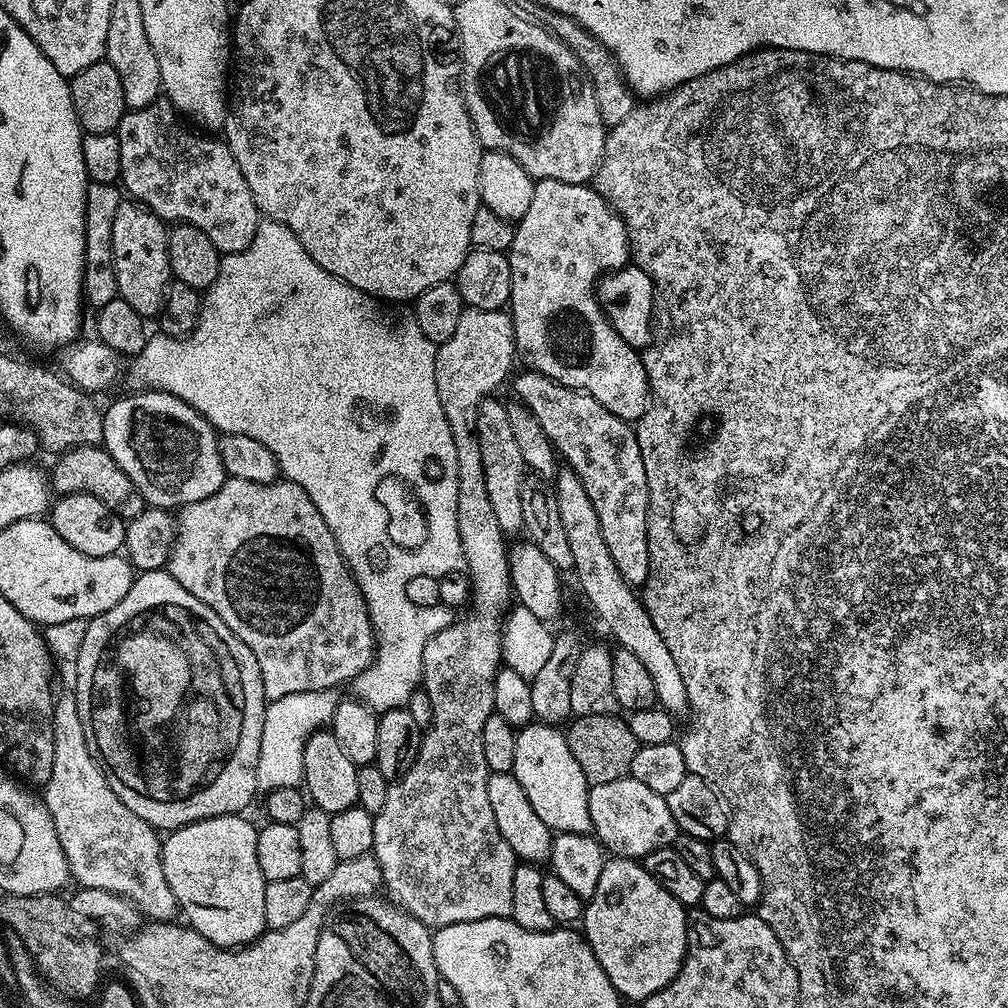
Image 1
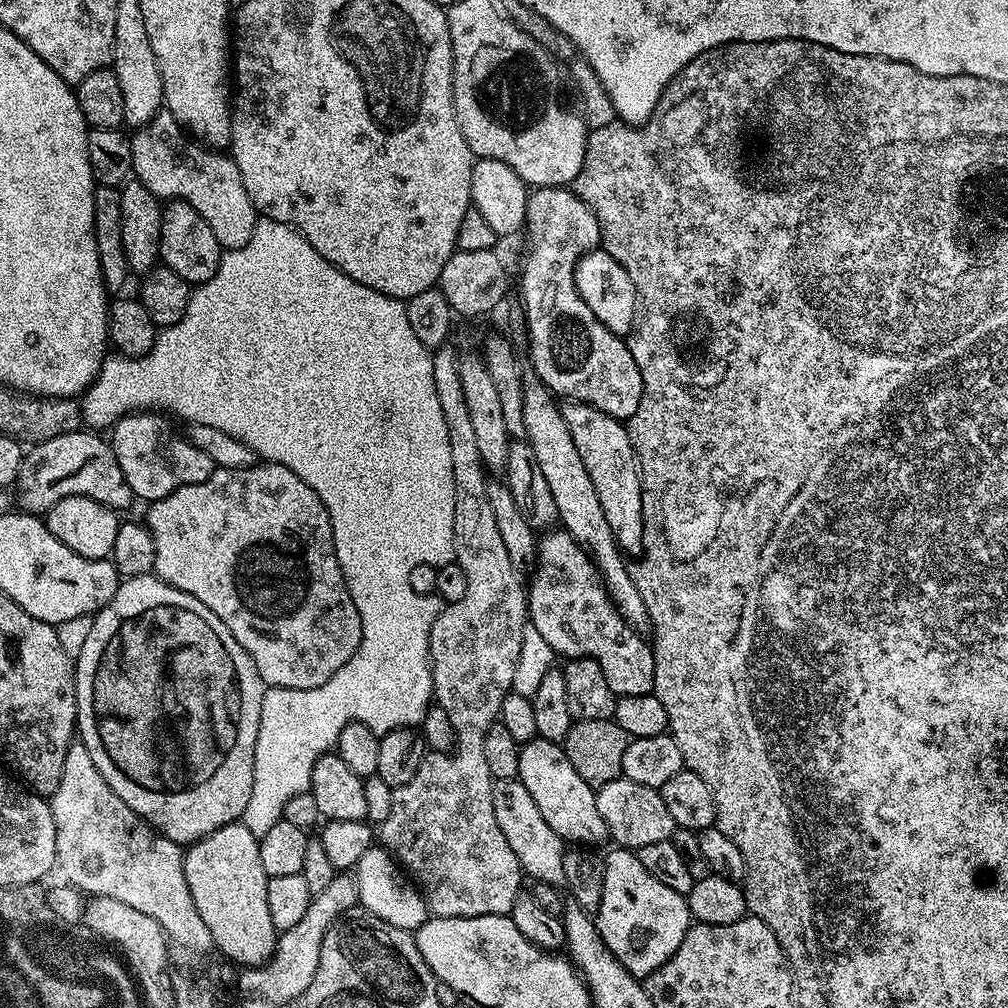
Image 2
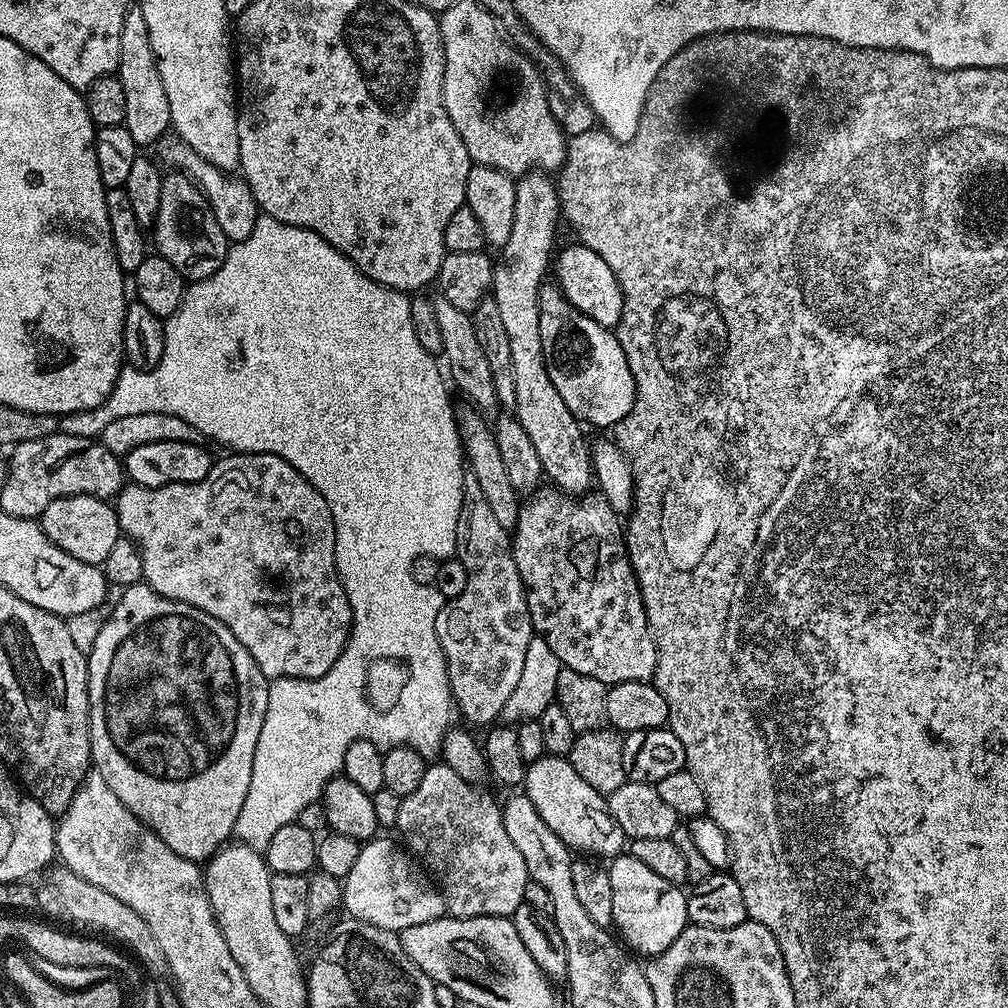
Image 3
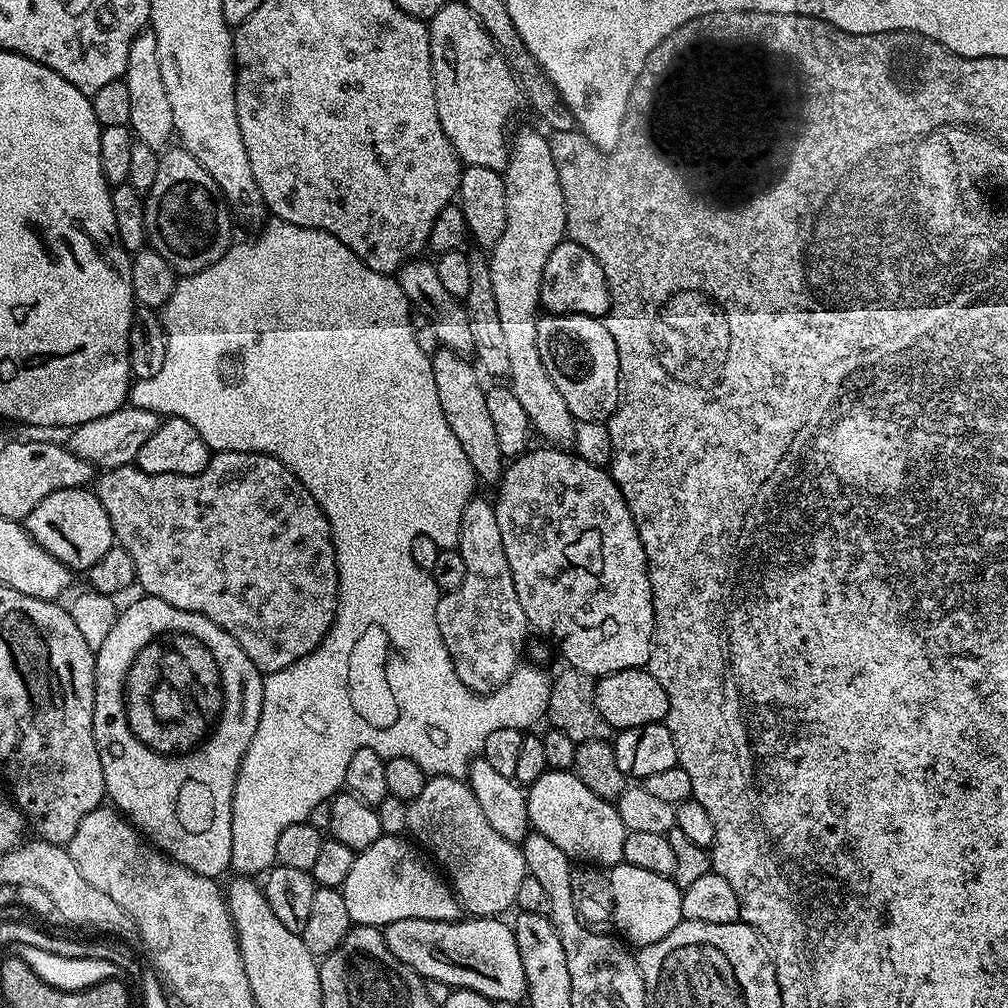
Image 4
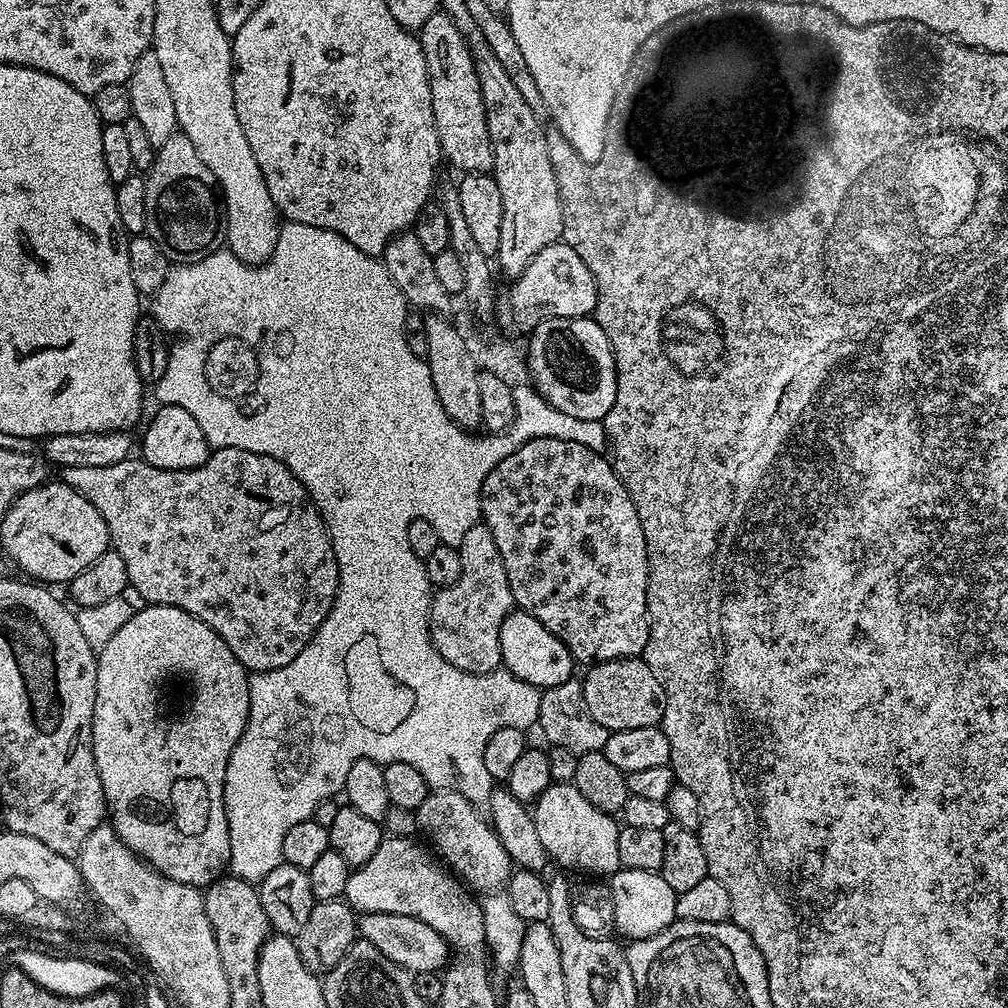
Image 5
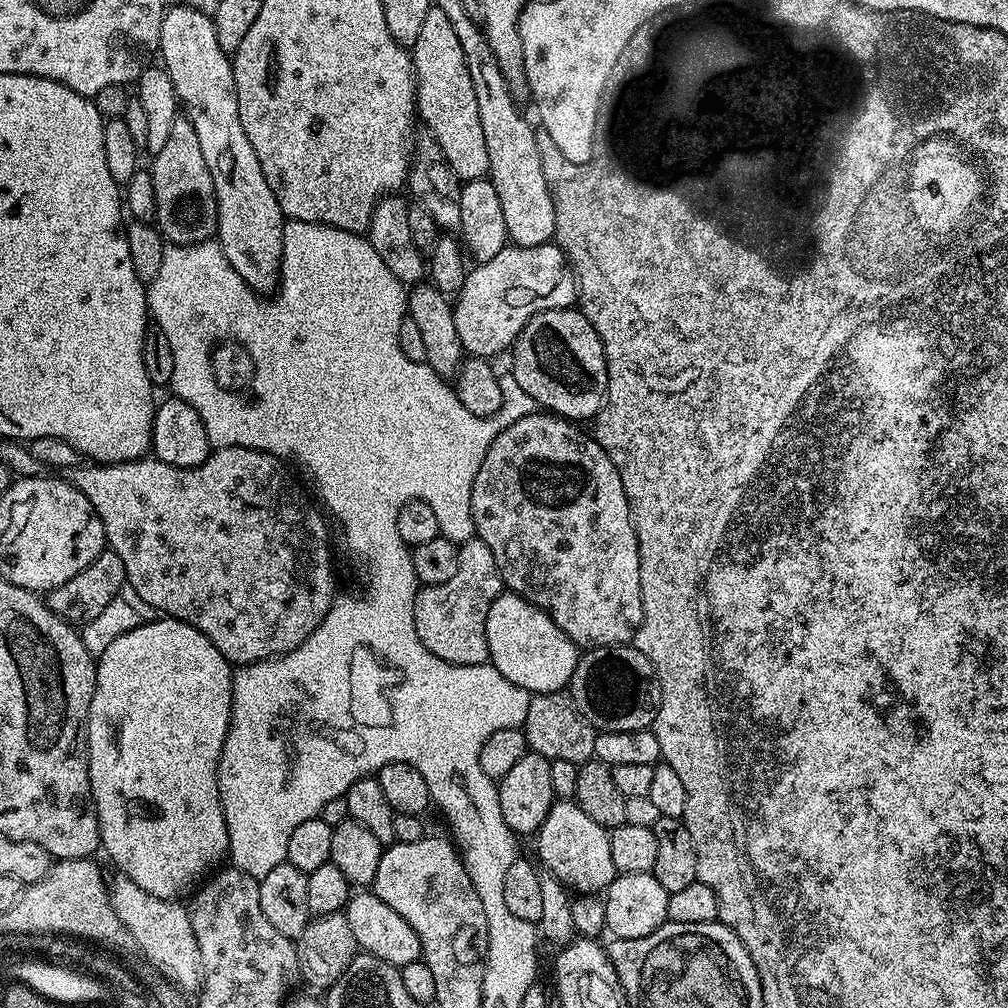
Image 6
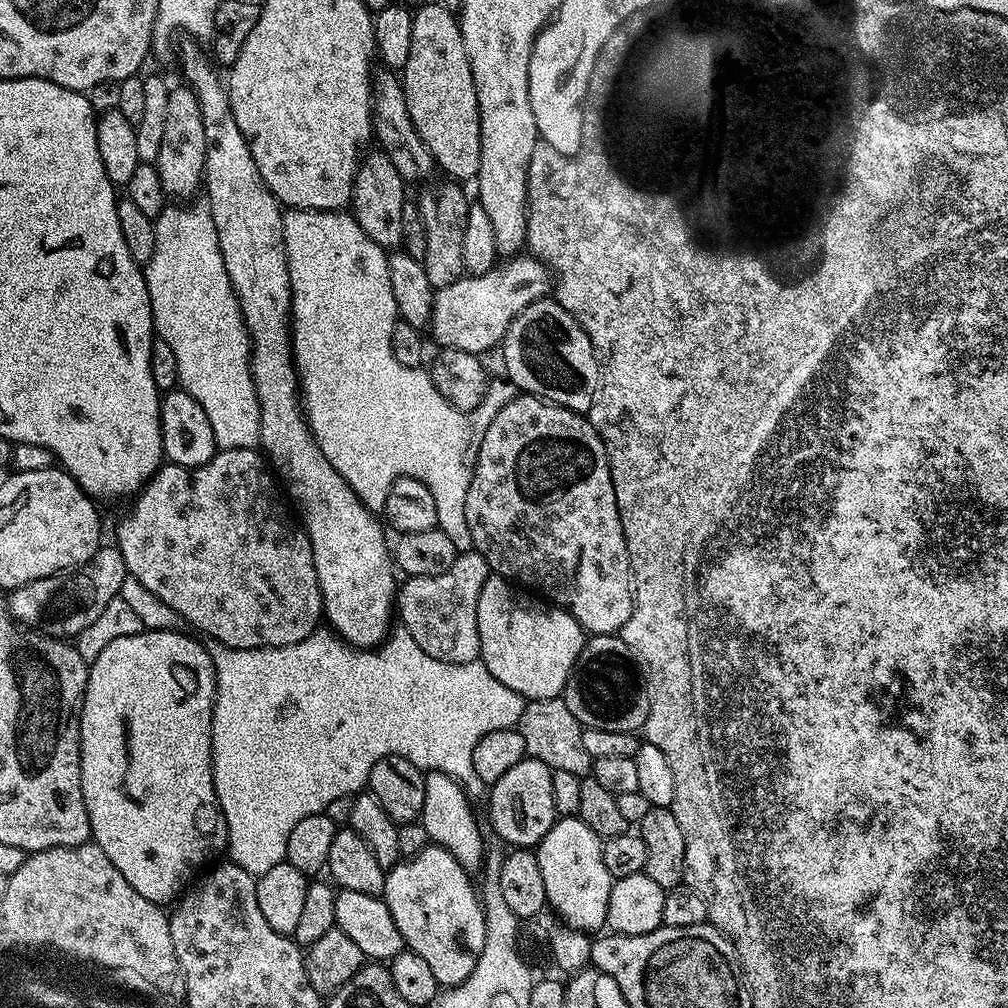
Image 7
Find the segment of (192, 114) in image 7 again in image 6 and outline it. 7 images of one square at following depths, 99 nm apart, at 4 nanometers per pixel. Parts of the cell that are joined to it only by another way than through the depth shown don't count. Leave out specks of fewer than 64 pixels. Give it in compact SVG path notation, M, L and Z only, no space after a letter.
M177 115L174 126L162 146L154 153L156 160L150 165L154 182L155 223L160 235L168 244L201 244L216 236L216 195L214 178L206 170L206 158L202 158L202 146L198 146L198 130L188 117Z

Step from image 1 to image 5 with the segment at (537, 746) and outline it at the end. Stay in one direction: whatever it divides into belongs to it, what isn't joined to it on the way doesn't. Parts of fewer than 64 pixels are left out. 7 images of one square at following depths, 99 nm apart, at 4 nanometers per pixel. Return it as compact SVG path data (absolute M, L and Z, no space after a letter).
M551 783L548 788L543 792L538 799L534 801L534 807L531 809L532 818L534 820L534 826L538 828L539 841L542 842L542 846L545 847L545 853L548 855L549 861L553 865L561 864L564 868L569 868L572 872L584 872L580 874L587 874L592 878L608 878L611 877L613 872L618 872L621 869L620 859L618 858L618 834L620 833L621 825L615 824L613 817L609 813L598 810L598 806L590 806L590 802L586 802L586 798L582 798L582 794L576 789L576 785L571 784L558 784Z

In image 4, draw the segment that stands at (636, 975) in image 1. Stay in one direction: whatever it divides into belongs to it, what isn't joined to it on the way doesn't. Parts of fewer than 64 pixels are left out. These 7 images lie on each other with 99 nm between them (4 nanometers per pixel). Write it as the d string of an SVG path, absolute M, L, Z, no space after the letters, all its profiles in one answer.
M623 862L611 865L608 877L610 890L614 890L614 914L611 923L616 924L615 931L629 945L643 946L658 942L658 938L666 938L666 934L670 934L670 930L674 930L674 926L678 926L684 919L682 890L671 878Z

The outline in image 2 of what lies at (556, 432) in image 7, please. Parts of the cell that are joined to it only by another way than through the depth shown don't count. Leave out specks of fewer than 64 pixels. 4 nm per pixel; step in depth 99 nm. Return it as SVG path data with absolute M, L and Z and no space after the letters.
M545 531L539 537L536 546L536 562L532 574L532 581L529 579L526 584L531 631L533 633L536 631L541 636L539 639L548 644L557 657L564 656L563 658L568 660L590 658L598 662L598 666L602 666L602 674L606 674L606 682L610 690L618 698L649 695L654 686L654 670L656 669L656 657L651 645L641 633L620 617L620 613L612 604L612 599L608 597L596 564L585 552L584 547L568 532Z

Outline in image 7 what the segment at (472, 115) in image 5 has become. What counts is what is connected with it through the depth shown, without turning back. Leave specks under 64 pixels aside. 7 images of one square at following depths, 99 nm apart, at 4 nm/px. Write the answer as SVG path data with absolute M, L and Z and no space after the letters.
M438 2L424 4L413 11L414 39L410 42L410 58L402 69L406 107L414 121L418 138L426 142L436 160L437 169L456 182L475 181L482 162L480 111L470 58L462 42L457 13L446 10Z

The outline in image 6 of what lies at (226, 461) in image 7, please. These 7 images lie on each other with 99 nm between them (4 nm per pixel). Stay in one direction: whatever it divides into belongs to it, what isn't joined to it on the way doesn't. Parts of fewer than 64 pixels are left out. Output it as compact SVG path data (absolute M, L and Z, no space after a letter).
M217 448L209 455L205 464L193 468L170 466L155 458L127 460L125 464L84 462L79 466L63 469L62 478L82 490L90 506L94 506L104 527L107 547L118 554L118 558L122 558L127 587L133 588L138 598L142 598L142 602L149 604L157 614L181 620L202 630L202 634L206 634L206 638L210 638L210 642L214 642L214 646L222 650L228 661L233 665L243 666L253 664L256 660L273 660L275 656L284 656L294 651L299 644L306 642L306 638L310 638L310 634L314 634L338 595L336 576L332 573L332 548L328 545L329 521L319 507L316 509L308 501L307 494L296 485L295 478L284 469L284 464L283 459L253 448Z

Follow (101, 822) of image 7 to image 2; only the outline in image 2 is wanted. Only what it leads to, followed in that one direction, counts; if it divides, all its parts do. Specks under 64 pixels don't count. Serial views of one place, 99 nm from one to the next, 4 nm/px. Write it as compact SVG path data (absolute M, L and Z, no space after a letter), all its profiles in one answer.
M155 574L146 576L130 576L121 579L114 598L105 608L92 616L90 634L82 645L82 654L74 657L76 669L76 731L79 743L86 746L90 758L94 758L94 766L98 766L98 774L106 778L110 790L134 810L151 828L156 829L166 838L181 846L191 846L198 840L209 836L227 824L235 824L246 810L246 802L250 802L250 790L254 786L254 750L258 742L258 722L262 718L262 698L266 685L258 674L250 654L238 646L234 634L226 630L226 622L214 614L214 610L206 610L198 598L170 586Z

